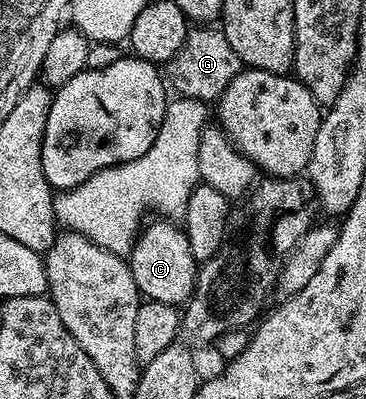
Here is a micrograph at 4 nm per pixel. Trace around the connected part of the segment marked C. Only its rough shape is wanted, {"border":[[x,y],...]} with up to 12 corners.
{"border":[[171,220],[148,221],[131,247],[146,301],[179,308],[197,263]]}

